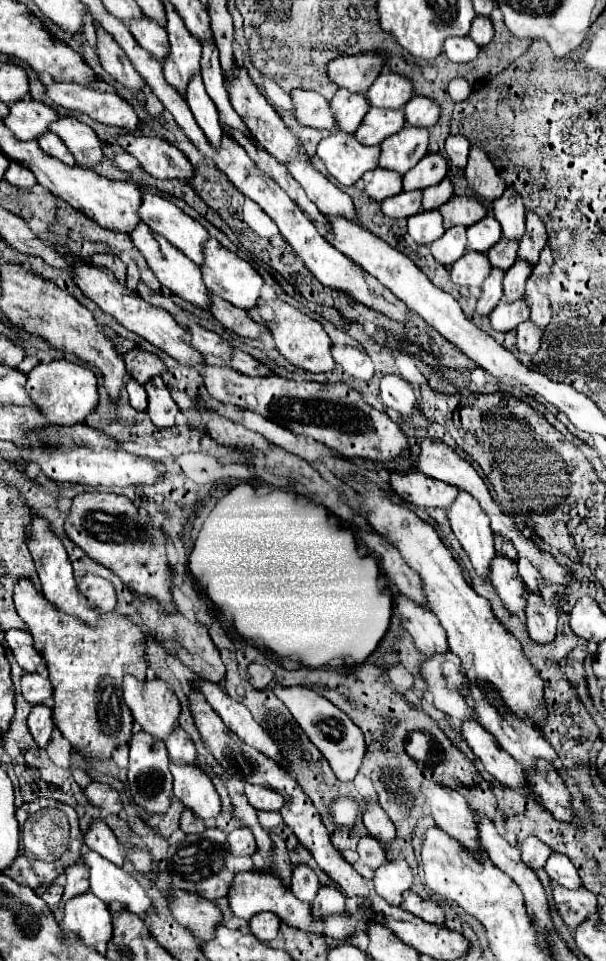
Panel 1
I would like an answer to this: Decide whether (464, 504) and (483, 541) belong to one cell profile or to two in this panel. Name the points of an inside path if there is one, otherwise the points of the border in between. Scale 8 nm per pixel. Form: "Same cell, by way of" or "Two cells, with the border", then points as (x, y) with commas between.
Same cell, by way of (483, 537)

